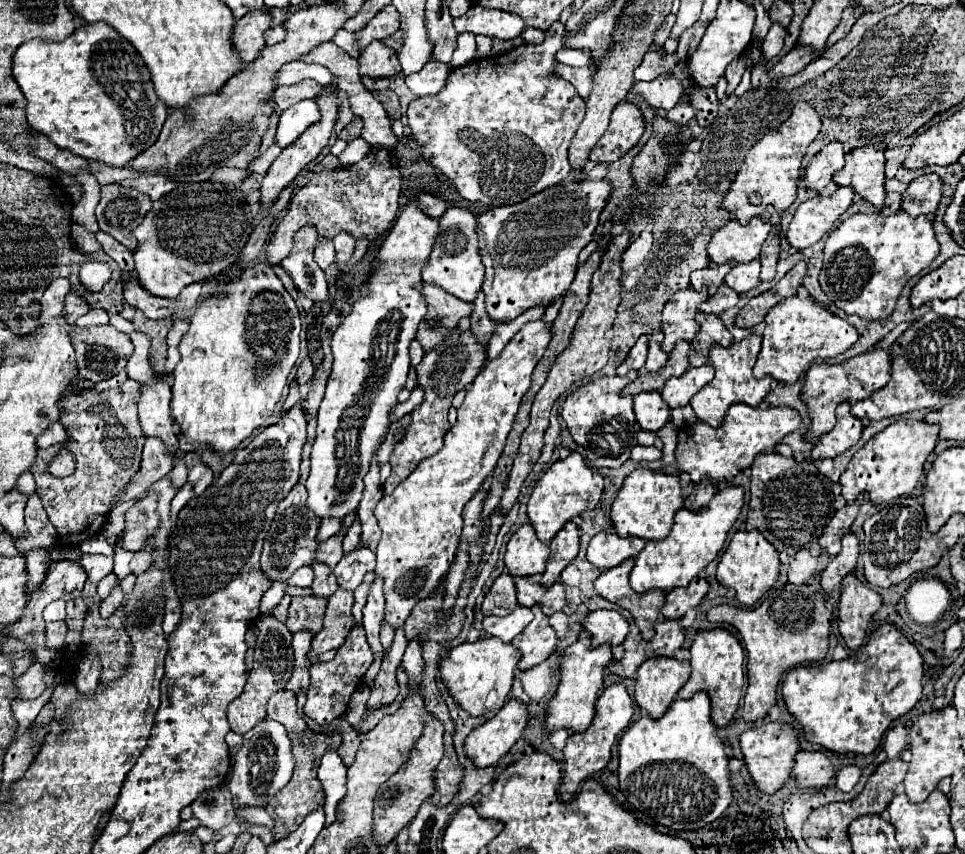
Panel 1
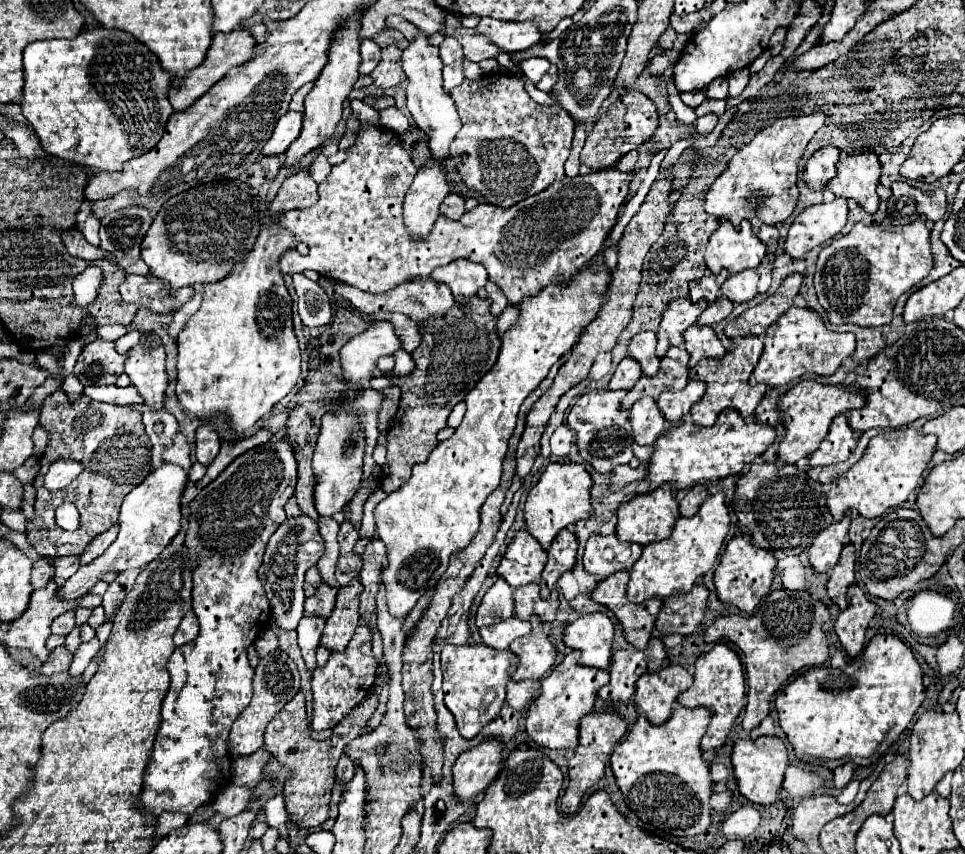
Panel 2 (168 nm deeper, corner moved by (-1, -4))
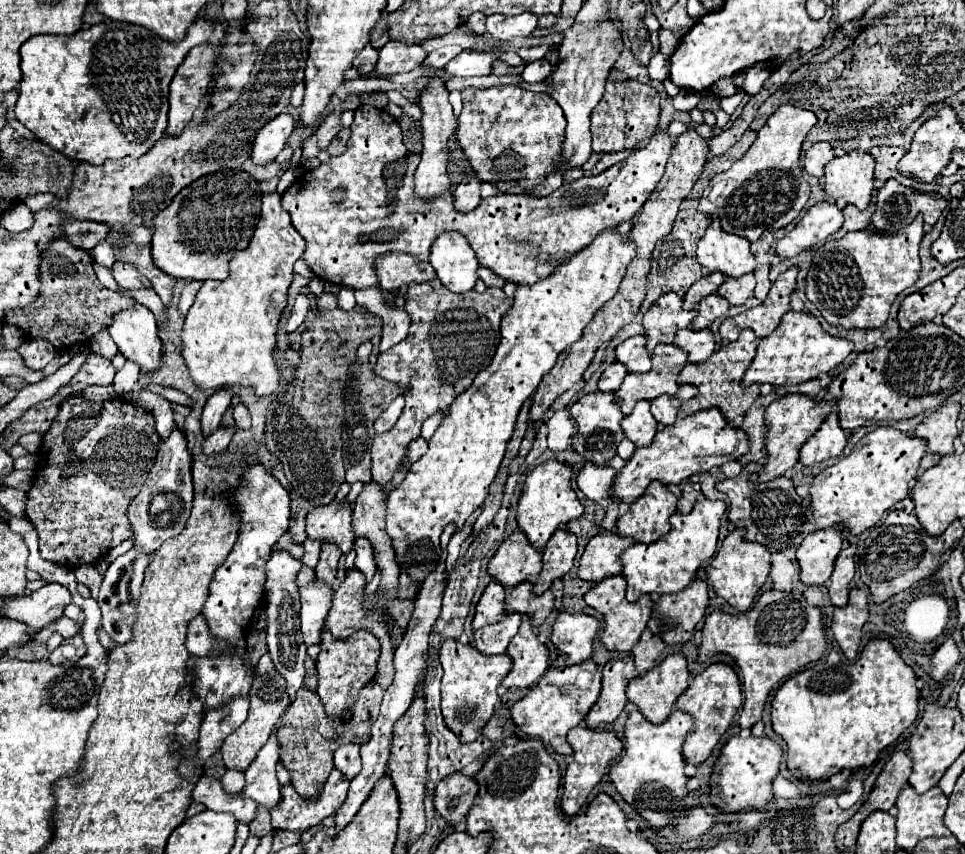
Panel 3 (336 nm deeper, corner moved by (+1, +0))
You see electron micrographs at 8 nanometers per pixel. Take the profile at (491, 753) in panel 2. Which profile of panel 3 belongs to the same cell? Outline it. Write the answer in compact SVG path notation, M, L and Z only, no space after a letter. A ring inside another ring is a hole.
M454 772L438 782L434 794L434 808L450 824L458 824L466 818L476 794L478 782L470 776L464 776L462 772Z

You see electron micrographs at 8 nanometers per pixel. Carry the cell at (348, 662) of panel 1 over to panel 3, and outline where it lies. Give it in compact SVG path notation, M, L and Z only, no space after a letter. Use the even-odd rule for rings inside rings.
M324 630L320 642L320 656L316 660L318 670L318 688L316 694L320 696L326 716L332 718L350 718L350 708L358 698L362 686L372 682L376 674L376 662L380 656L380 642L370 630L358 630L348 638L334 638L330 632Z

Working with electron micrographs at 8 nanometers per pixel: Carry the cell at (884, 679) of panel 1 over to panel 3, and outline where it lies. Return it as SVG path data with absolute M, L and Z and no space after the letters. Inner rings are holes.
M886 638L870 640L854 662L840 662L836 666L816 664L788 678L772 700L772 728L786 742L788 768L796 776L820 780L832 768L860 768L870 766L876 756L896 742L896 738L916 720L918 716L918 688L914 670L900 658L896 648Z

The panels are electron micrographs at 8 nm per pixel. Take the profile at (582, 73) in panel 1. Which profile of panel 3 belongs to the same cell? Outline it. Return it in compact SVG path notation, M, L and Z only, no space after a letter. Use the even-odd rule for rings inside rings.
M542 58L542 60L538 60L538 62L526 64L526 68L524 68L524 72L522 72L522 78L524 78L526 82L530 82L530 84L542 82L542 80L546 80L546 76L550 74L550 70L552 70L550 62L548 62L546 58Z

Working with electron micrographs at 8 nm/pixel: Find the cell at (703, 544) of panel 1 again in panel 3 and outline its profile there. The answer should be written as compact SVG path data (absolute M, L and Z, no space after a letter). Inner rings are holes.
M698 500L690 514L672 514L670 516L670 534L652 542L652 544L634 544L622 556L622 574L628 582L626 598L628 602L636 602L644 594L678 594L682 592L692 578L696 576L698 568L706 564L714 552L718 542L720 518L726 510L722 500Z

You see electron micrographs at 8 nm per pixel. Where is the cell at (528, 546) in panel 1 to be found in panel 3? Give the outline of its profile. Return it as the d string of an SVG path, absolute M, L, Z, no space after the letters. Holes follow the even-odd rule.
M522 530L512 532L496 550L488 564L488 574L504 588L524 580L538 578L542 570L542 554L528 542Z

